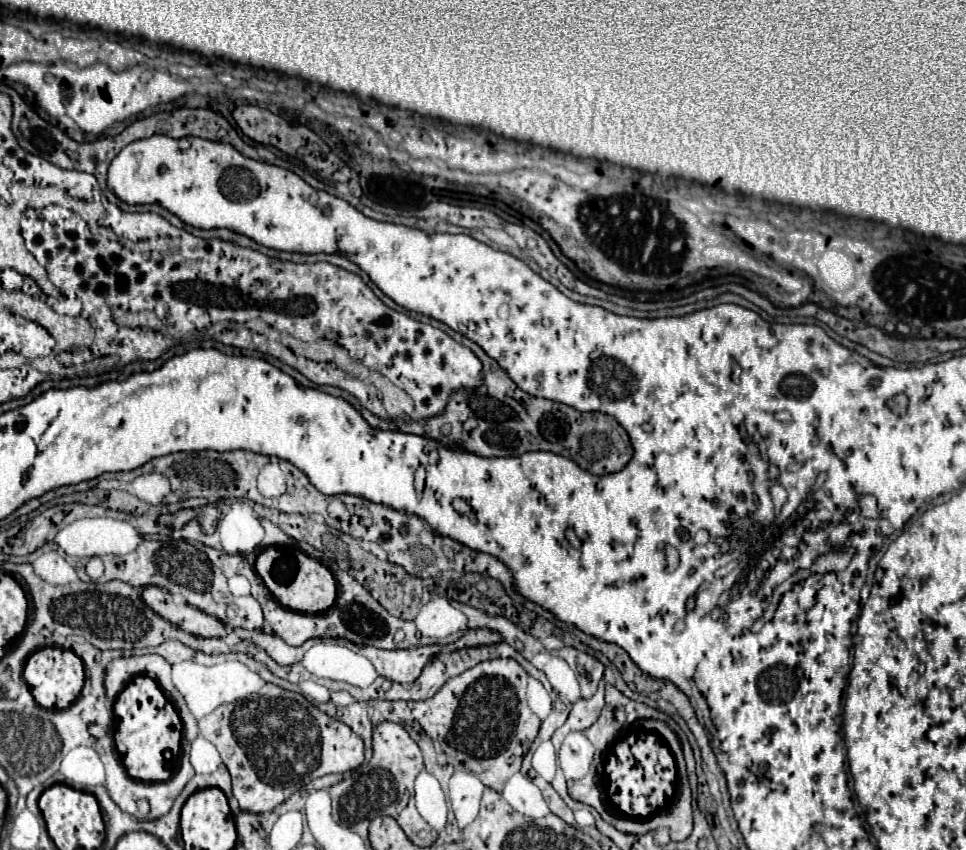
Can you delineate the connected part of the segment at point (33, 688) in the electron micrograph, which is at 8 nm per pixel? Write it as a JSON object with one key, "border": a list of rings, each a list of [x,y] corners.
{"border":[[[40,648],[26,660],[24,680],[36,704],[48,710],[62,710],[62,708],[68,708],[80,696],[80,690],[84,684],[84,666],[82,666],[82,660],[72,650]]]}

